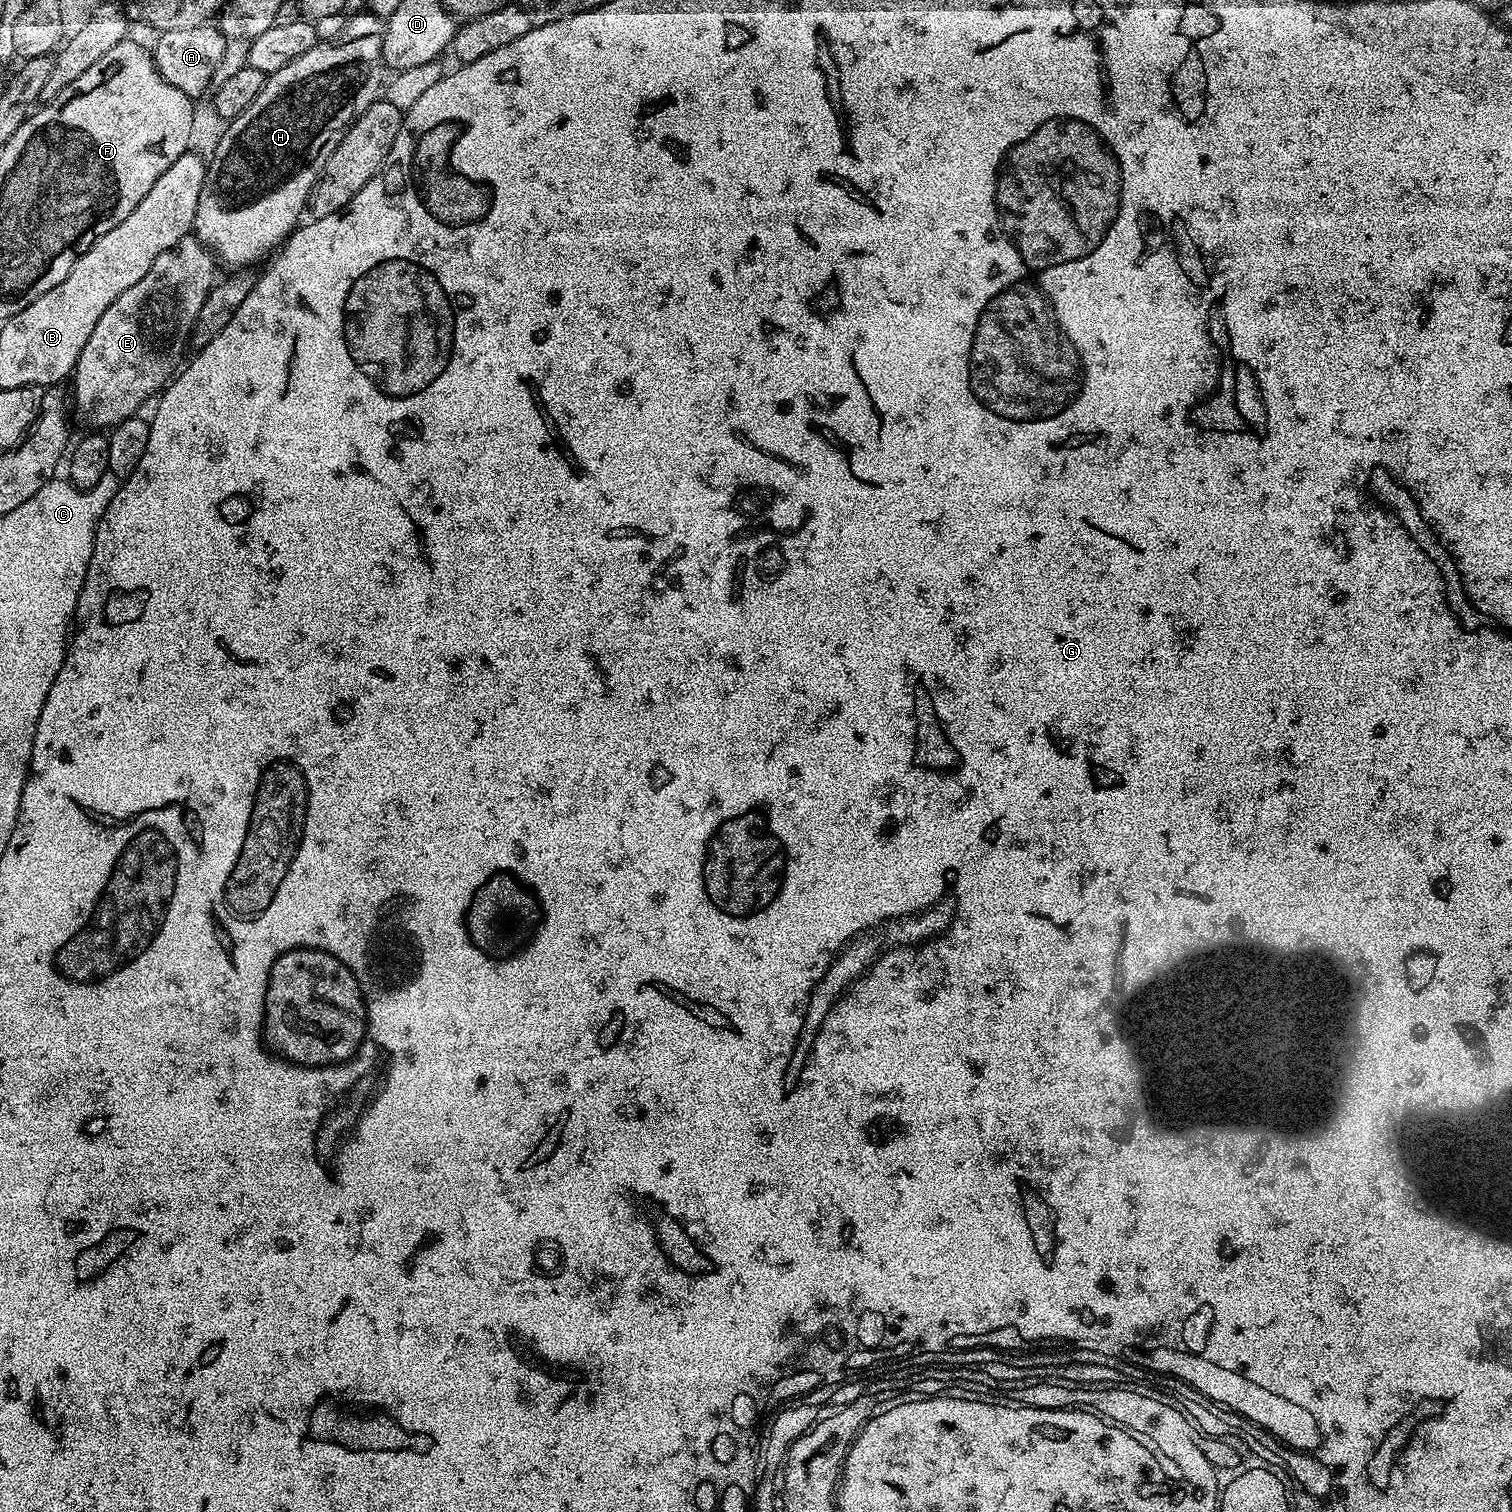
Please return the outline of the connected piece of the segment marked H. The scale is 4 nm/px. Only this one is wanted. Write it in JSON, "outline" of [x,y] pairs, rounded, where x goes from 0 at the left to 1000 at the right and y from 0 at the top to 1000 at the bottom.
{"outline":[[[251,23],[235,24],[233,26],[230,26],[228,25],[224,28],[210,28],[208,32],[204,33],[204,36],[200,38],[194,38],[194,41],[190,42],[187,48],[182,48],[181,52],[178,52],[173,57],[171,65],[168,65],[168,67],[165,67],[165,70],[163,70],[163,73],[160,73],[160,75],[157,75],[157,78],[150,80],[149,85],[151,85],[146,89],[146,93],[144,94],[143,99],[140,101],[140,106],[138,105],[136,108],[135,122],[131,128],[131,139],[130,140],[128,155],[136,165],[140,165],[144,170],[146,169],[149,174],[154,175],[154,178],[163,178],[165,176],[167,176],[164,175],[171,174],[177,167],[181,166],[180,167],[182,167],[190,159],[190,157],[196,153],[200,146],[198,142],[202,142],[204,136],[204,130],[206,128],[206,124],[214,116],[214,110],[218,104],[218,102],[221,102],[222,95],[225,93],[228,87],[233,83],[233,80],[239,74],[241,74],[248,66],[252,65],[253,54],[255,52],[254,48],[255,48],[255,45],[251,36],[252,24]]]}

